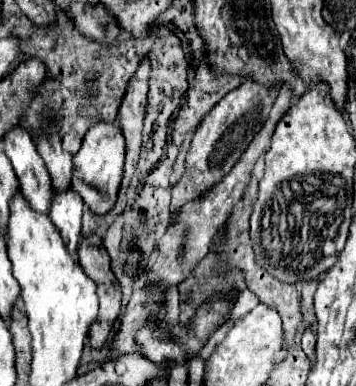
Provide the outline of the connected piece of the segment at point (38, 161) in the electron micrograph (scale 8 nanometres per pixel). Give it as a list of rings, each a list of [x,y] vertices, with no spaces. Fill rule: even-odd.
[[[14,125],[4,137],[4,151],[12,161],[14,173],[20,181],[20,191],[32,209],[48,213],[52,203],[52,179],[42,157],[36,153],[30,133],[22,125]]]

